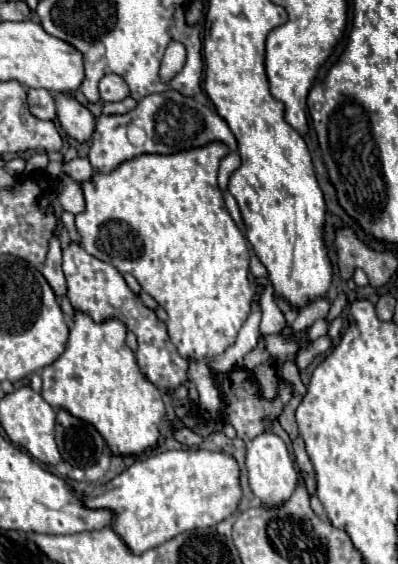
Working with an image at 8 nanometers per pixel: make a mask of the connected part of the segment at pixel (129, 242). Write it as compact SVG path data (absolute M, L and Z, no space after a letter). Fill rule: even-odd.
M210 142L206 146L188 148L188 150L170 154L170 156L164 156L164 154L142 154L142 156L136 156L132 160L122 162L118 168L114 168L108 174L94 170L90 180L80 182L82 184L82 192L84 192L84 202L86 202L86 210L76 214L76 230L78 230L78 236L80 236L80 246L84 246L84 250L88 254L100 258L102 262L108 262L108 264L116 266L122 274L126 274L126 272L132 274L140 282L142 290L148 292L158 302L158 306L162 306L166 310L166 314L168 314L168 320L166 320L168 336L170 336L172 344L176 346L176 350L180 352L182 358L210 360L214 356L220 356L228 346L232 346L240 326L244 324L244 320L250 314L250 302L252 302L252 296L256 292L256 286L248 280L250 252L248 252L248 246L246 246L246 238L238 230L238 226L234 224L234 220L232 220L232 216L230 216L230 212L228 212L228 208L224 204L224 198L222 198L222 192L218 188L218 182L216 182L218 164L220 164L220 160L226 154L228 154L228 146L222 144L222 142Z

